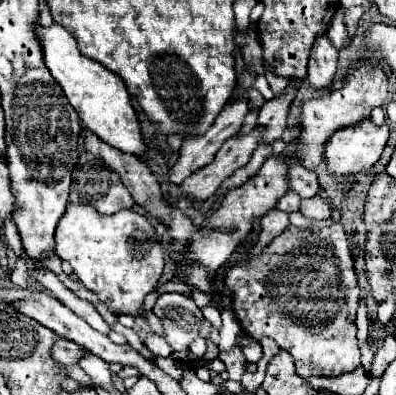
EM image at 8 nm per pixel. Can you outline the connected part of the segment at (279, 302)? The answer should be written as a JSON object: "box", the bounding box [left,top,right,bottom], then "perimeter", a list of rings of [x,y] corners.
{"box":[226,224,360,376],"perimeter":[[[340,224],[324,228],[320,234],[294,232],[288,228],[274,238],[260,256],[236,264],[226,272],[226,284],[234,290],[234,314],[240,326],[254,340],[272,338],[280,348],[288,350],[296,362],[296,374],[310,376],[340,376],[360,366],[360,348],[356,338],[356,308],[360,300],[358,276],[354,272],[352,254],[346,232]]]}

